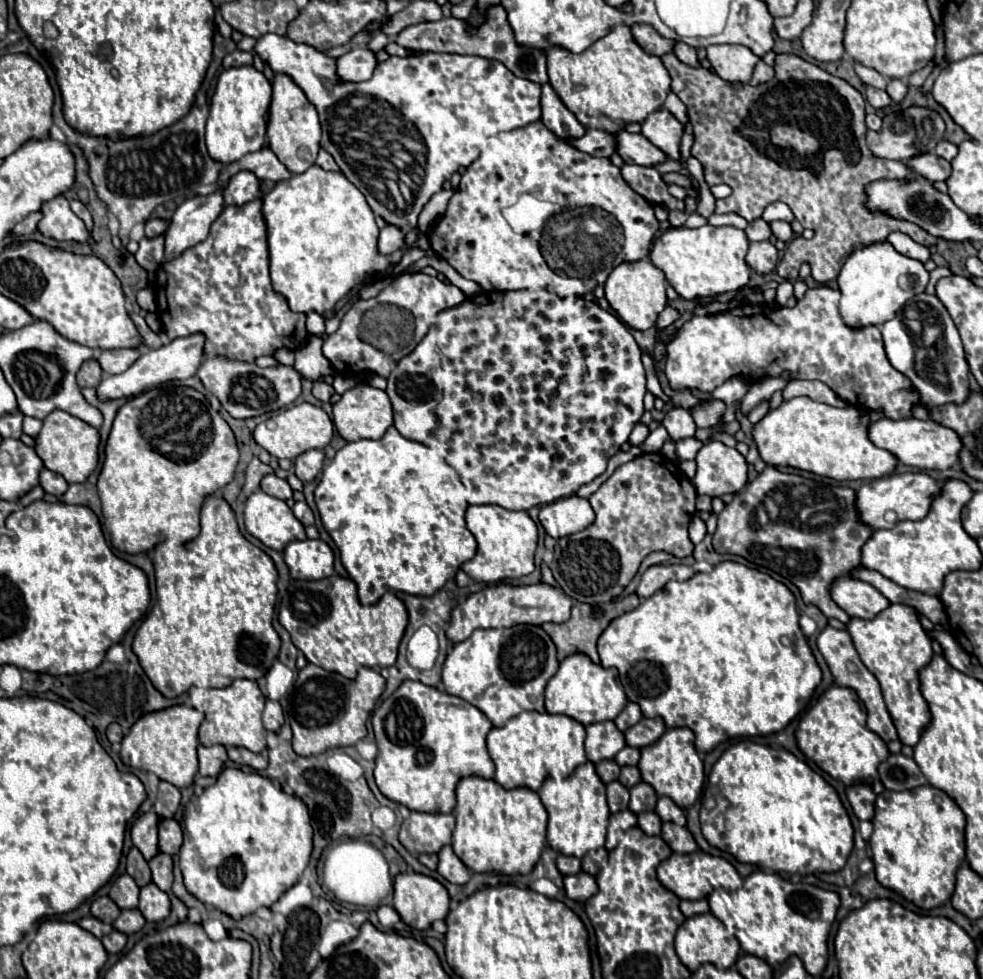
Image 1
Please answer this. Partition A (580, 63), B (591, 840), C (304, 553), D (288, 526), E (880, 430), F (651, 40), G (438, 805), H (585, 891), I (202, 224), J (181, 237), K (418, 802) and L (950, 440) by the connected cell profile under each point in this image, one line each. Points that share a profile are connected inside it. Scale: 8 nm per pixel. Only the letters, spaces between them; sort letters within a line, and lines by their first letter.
A
B
C
D
E L
F
G K
H
I J

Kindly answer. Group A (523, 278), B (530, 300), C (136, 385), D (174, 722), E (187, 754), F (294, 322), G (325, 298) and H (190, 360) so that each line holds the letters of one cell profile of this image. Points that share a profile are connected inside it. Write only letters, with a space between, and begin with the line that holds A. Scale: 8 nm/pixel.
A
B
C H
D E
F
G

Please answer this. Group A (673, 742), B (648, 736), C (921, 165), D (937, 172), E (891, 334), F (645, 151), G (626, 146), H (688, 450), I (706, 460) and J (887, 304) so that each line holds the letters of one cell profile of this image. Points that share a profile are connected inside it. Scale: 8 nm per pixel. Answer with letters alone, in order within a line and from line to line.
A
B
C D
E
F G
H
I
J

